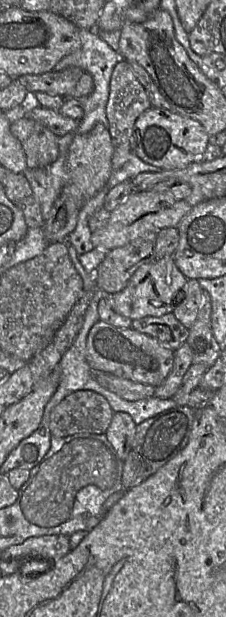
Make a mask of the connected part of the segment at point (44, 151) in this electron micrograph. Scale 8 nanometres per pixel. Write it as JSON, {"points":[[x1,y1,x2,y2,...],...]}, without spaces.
{"points":[[35,122,31,135,22,143,27,168,44,168,59,156,59,137,39,122]]}

